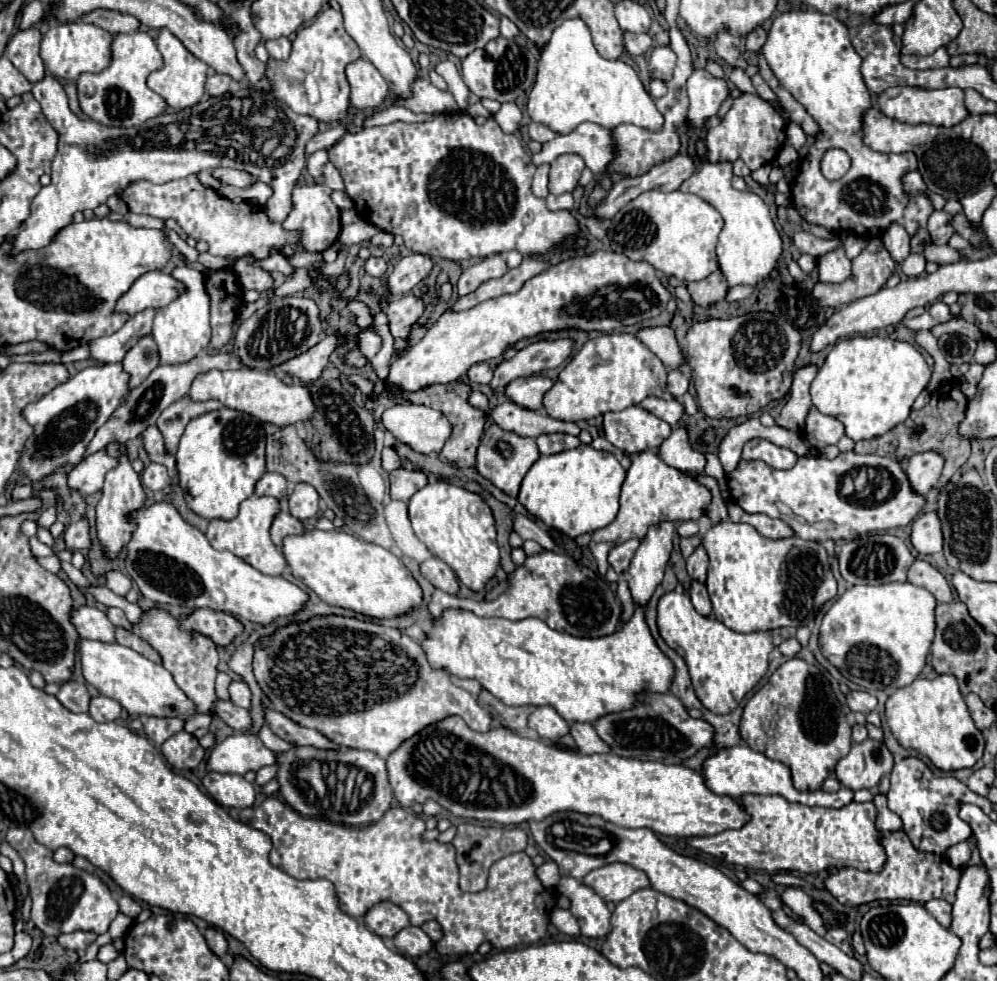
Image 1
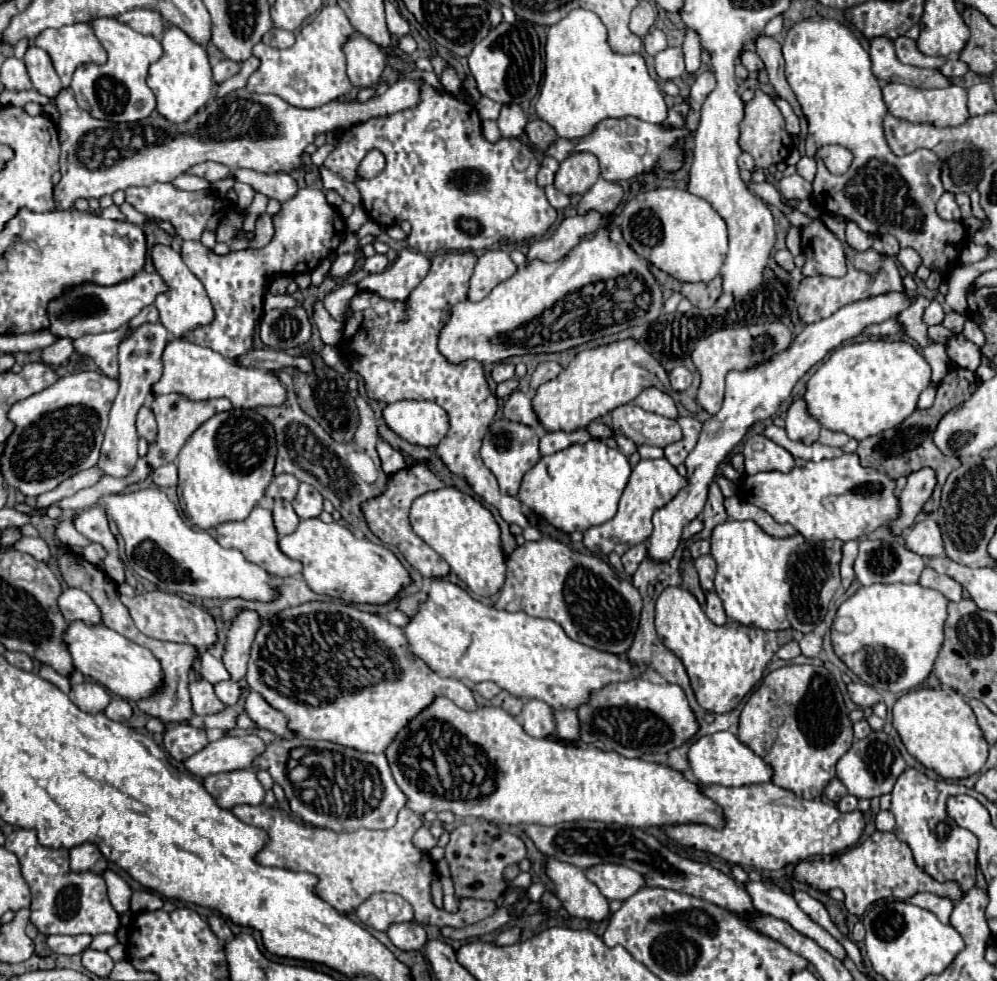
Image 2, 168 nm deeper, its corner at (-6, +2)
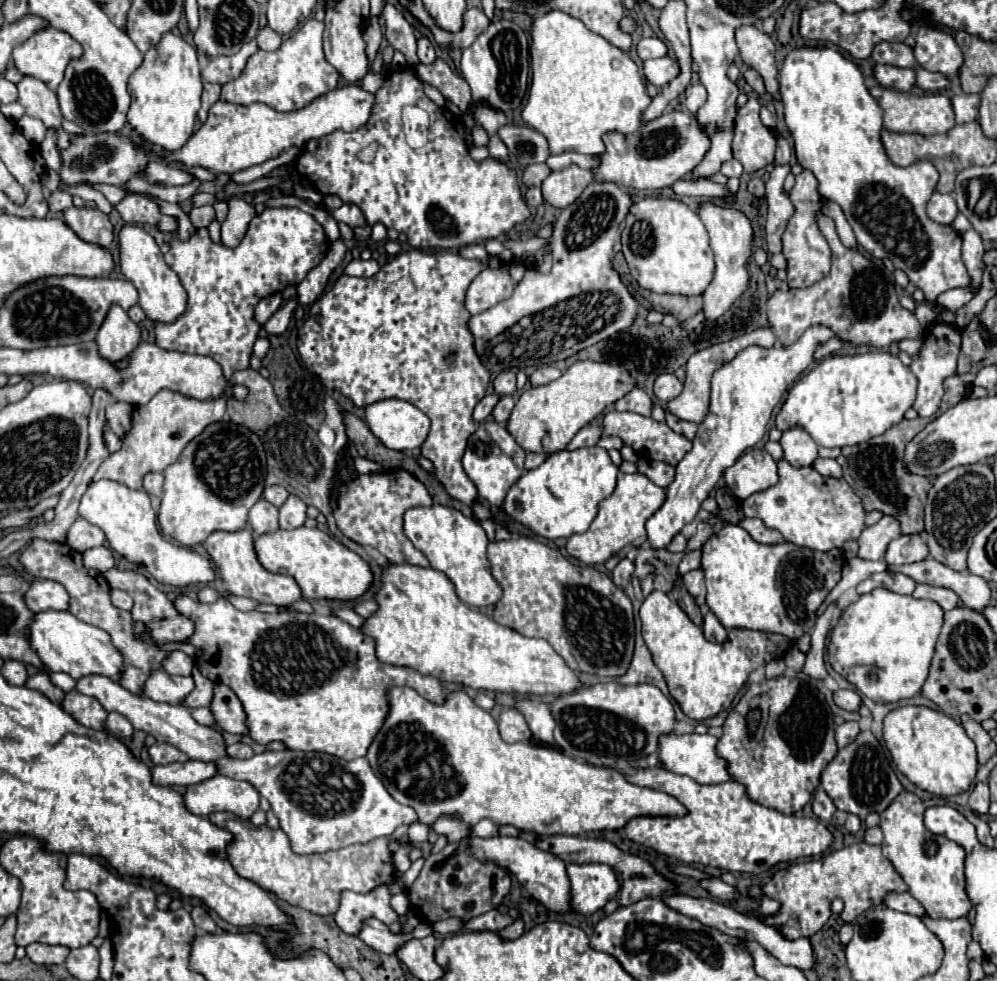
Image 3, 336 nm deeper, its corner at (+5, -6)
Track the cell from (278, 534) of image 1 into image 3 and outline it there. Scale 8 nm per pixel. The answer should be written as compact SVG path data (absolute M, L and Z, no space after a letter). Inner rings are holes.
M264 499L256 501L256 505L250 509L248 525L252 527L254 535L278 531L278 509L272 503L266 503Z

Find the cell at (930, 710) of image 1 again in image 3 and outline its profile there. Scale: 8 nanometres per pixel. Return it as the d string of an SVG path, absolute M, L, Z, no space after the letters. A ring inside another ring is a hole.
M906 705L890 711L884 717L884 741L898 771L932 795L950 797L968 791L976 777L978 761L974 741L958 721L938 709Z

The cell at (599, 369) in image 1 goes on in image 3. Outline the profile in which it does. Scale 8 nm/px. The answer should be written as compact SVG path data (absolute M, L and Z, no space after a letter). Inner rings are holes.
M576 361L556 381L542 387L526 389L514 407L506 429L510 431L510 435L514 435L516 443L524 451L550 455L566 449L566 445L584 425L610 409L634 387L638 387L634 377L622 365L606 361Z

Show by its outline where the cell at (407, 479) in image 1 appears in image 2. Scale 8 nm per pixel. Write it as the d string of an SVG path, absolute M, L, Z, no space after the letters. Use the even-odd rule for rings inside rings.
M417 463L413 467L405 467L393 475L389 475L387 487L381 495L369 499L369 503L365 503L365 507L361 507L361 511L365 511L365 521L367 527L383 541L389 545L395 545L407 559L407 563L411 567L415 567L425 579L433 579L433 577L447 577L449 575L449 565L447 561L435 553L423 539L419 539L411 525L409 525L409 507L411 503L429 491L437 491L441 489L443 483L439 481L439 477L435 473L431 473L431 469L425 463Z

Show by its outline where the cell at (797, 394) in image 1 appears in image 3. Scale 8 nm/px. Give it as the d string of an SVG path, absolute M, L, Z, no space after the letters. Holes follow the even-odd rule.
M792 427L782 433L780 445L784 449L784 459L794 467L812 465L818 457L818 445L814 439L800 427Z

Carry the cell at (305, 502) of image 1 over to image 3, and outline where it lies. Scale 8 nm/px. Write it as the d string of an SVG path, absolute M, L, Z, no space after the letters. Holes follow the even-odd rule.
M290 495L286 499L286 503L280 507L280 527L282 529L294 529L294 527L304 525L306 509L308 509L308 505L300 497Z

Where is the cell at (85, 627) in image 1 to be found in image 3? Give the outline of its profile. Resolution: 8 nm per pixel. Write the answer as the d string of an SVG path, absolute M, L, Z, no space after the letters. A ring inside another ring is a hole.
M34 579L26 593L26 605L34 613L42 613L42 611L50 611L50 609L68 611L70 595L60 583L46 581L46 579Z

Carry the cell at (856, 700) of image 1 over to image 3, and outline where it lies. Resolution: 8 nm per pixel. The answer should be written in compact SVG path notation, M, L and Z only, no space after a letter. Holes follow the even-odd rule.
M838 689L834 693L834 703L846 711L858 711L858 707L862 705L862 699L856 691L852 689Z

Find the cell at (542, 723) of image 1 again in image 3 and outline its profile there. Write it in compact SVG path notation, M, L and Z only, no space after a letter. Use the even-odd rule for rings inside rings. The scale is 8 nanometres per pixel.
M514 707L502 711L502 715L498 719L498 727L500 727L500 735L506 743L532 741L532 731L530 731L524 715Z

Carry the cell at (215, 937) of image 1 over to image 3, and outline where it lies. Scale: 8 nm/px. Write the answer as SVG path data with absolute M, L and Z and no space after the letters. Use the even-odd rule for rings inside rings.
M198 905L198 907L192 909L192 921L204 933L216 933L216 923L210 919L210 915L208 915L208 911L204 907Z

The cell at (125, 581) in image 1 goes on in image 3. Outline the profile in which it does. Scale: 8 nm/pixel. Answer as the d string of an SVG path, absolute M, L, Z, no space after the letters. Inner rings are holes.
M78 517L76 523L68 529L68 545L74 551L84 551L84 549L92 549L92 547L100 547L106 543L104 531L92 523L88 523L86 519Z

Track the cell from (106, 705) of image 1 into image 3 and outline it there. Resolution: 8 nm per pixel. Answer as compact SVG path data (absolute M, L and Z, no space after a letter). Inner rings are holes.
M112 711L112 713L108 713L108 719L106 719L106 731L116 735L118 739L130 739L134 727L124 715Z

